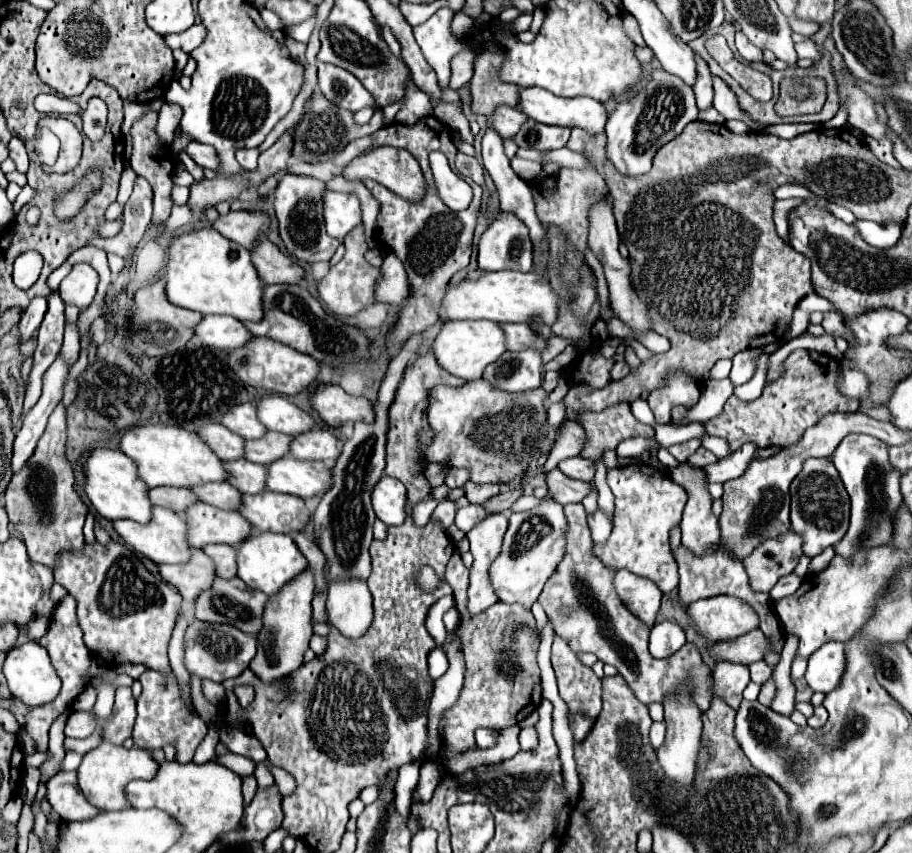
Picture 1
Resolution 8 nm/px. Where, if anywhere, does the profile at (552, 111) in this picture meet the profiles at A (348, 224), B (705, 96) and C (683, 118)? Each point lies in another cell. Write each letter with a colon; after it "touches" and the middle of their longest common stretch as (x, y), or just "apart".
A: apart
B: apart
C: touches (606, 122)

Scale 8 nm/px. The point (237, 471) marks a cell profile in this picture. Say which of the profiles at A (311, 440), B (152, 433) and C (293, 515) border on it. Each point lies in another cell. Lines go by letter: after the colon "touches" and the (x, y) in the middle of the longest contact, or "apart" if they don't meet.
A: apart
B: touches (226, 471)
C: touches (256, 493)

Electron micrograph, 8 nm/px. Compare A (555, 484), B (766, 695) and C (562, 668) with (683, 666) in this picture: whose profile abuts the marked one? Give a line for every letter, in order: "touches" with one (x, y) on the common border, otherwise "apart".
A: touches (572, 503)
B: apart
C: touches (567, 643)

